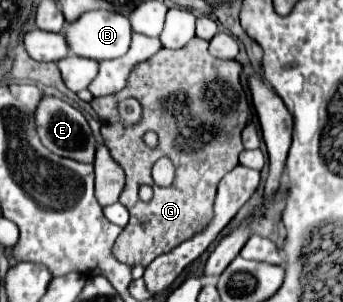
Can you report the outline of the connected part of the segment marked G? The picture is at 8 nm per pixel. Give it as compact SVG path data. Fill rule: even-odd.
M193 37L185 47L173 51L173 49L159 49L153 57L137 63L133 67L133 73L129 73L129 81L121 93L105 95L105 97L95 97L91 99L93 111L101 117L101 137L105 147L109 149L113 161L125 171L125 189L121 191L119 203L123 203L131 215L129 223L123 227L121 235L117 237L113 245L113 255L121 263L129 263L131 267L143 265L147 267L155 257L169 253L175 249L179 243L187 241L189 237L197 235L201 229L209 225L213 219L213 201L217 193L217 183L239 163L237 157L243 151L241 143L241 131L251 119L251 109L247 103L247 95L243 93L243 87L239 83L239 73L241 65L233 59L217 59L209 55L207 51L209 43L205 39ZM135 97L141 103L143 115L139 123L129 125L117 115L117 103L119 99ZM147 131L155 131L159 135L159 145L153 149L145 145L143 135ZM169 157L175 165L175 181L169 187L159 187L151 179L151 167L155 165L157 159ZM141 185L151 185L153 187L153 199L149 203L143 203L139 199L139 187Z

